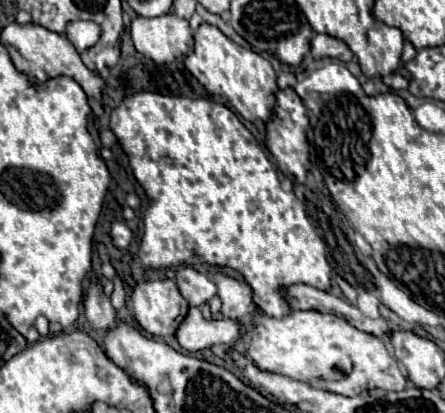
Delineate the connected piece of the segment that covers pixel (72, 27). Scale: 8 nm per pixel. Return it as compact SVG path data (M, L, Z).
M75 20L75 22L69 22L65 26L63 36L75 48L79 48L79 52L83 52L85 48L91 48L97 44L97 40L101 36L101 26L97 22L91 22L91 20Z

